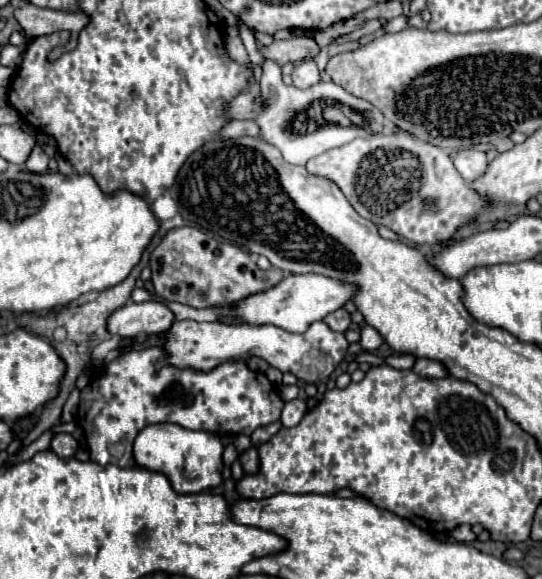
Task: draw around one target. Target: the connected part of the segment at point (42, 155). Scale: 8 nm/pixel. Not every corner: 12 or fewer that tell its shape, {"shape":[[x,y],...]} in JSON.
{"shape":[[35,145],[25,165],[33,173],[45,173],[47,153]]}

